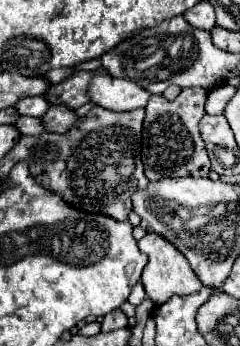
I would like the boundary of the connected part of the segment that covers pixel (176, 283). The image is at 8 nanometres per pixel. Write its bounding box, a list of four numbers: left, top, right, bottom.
[138,231,202,305]

